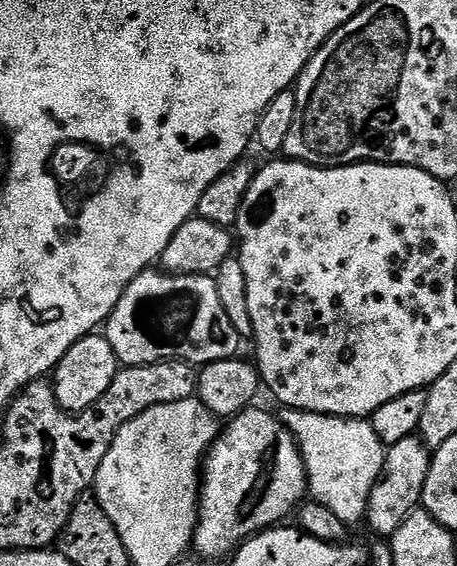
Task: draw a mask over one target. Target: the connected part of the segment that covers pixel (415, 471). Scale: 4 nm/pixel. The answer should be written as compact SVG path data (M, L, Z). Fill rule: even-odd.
M416 435L395 442L393 447L386 451L383 470L379 474L376 486L371 490L369 510L365 519L373 531L385 538L392 537L399 526L421 504L421 495L423 494L423 486L427 482L430 459L430 449L425 441Z

